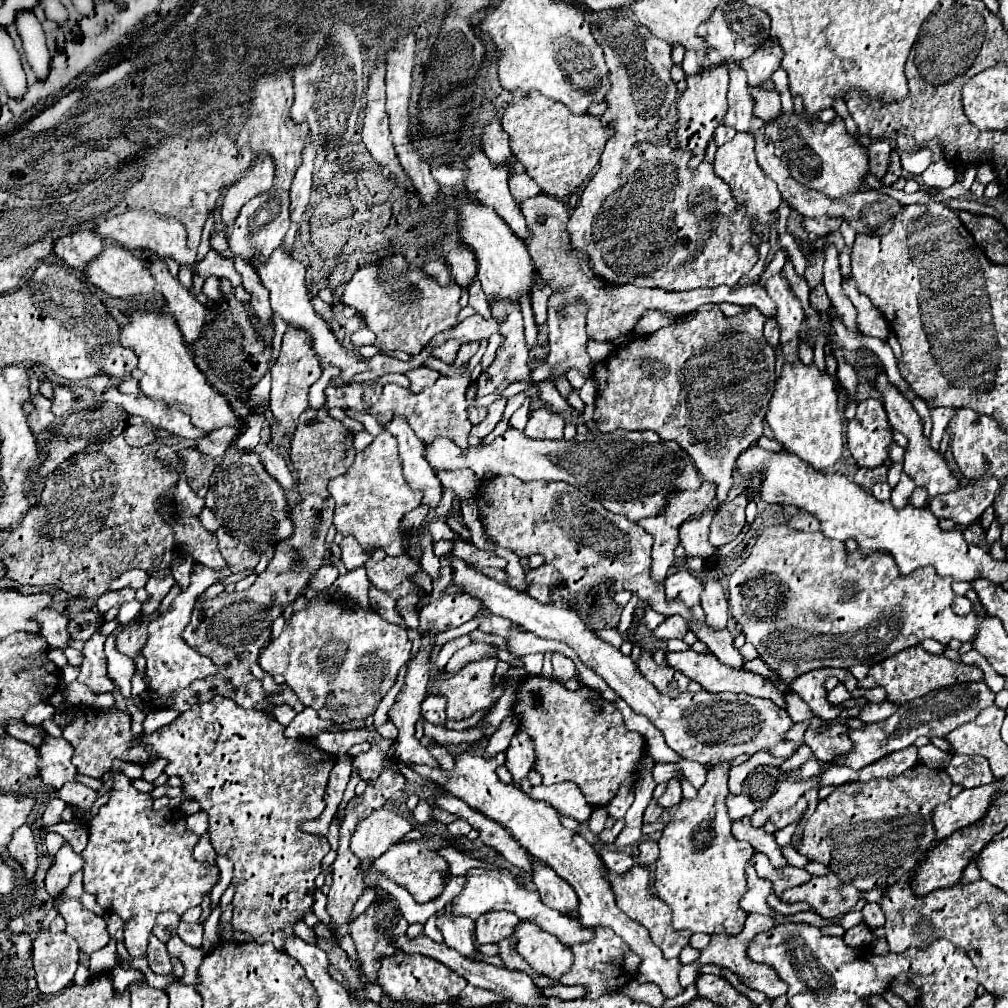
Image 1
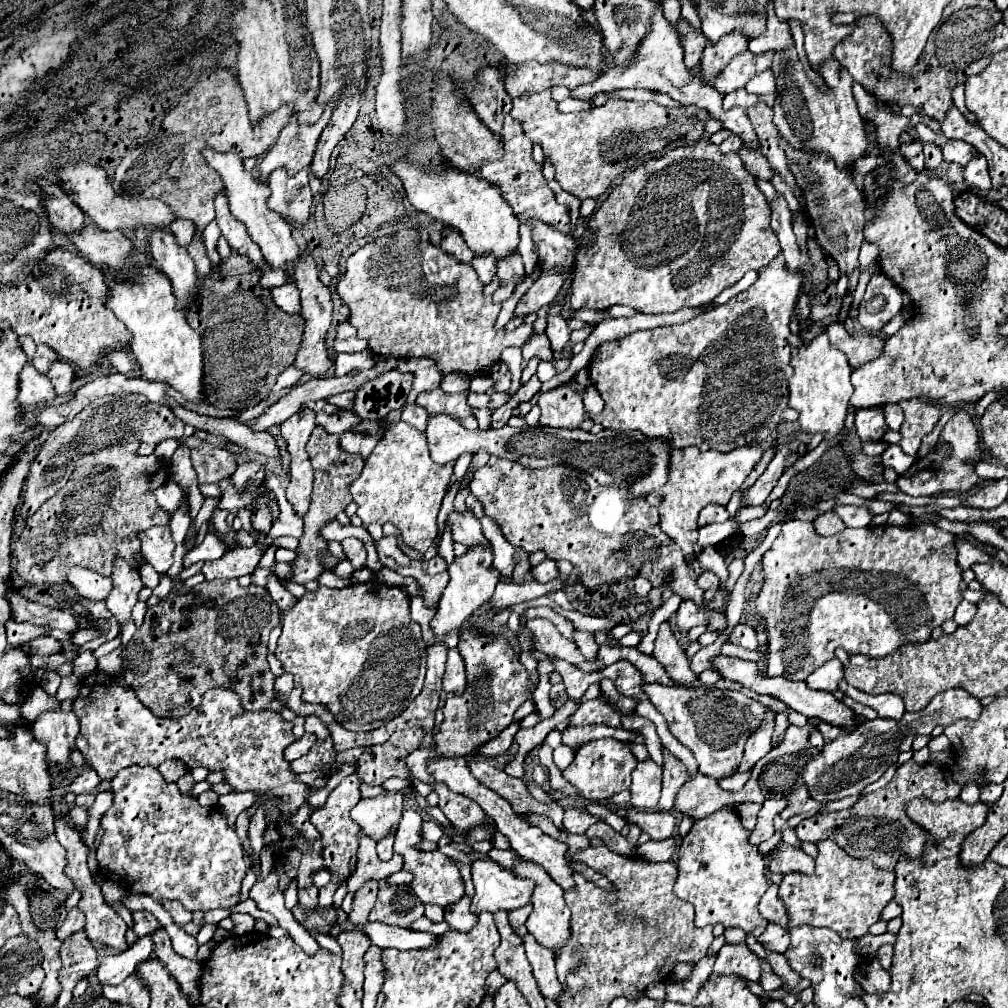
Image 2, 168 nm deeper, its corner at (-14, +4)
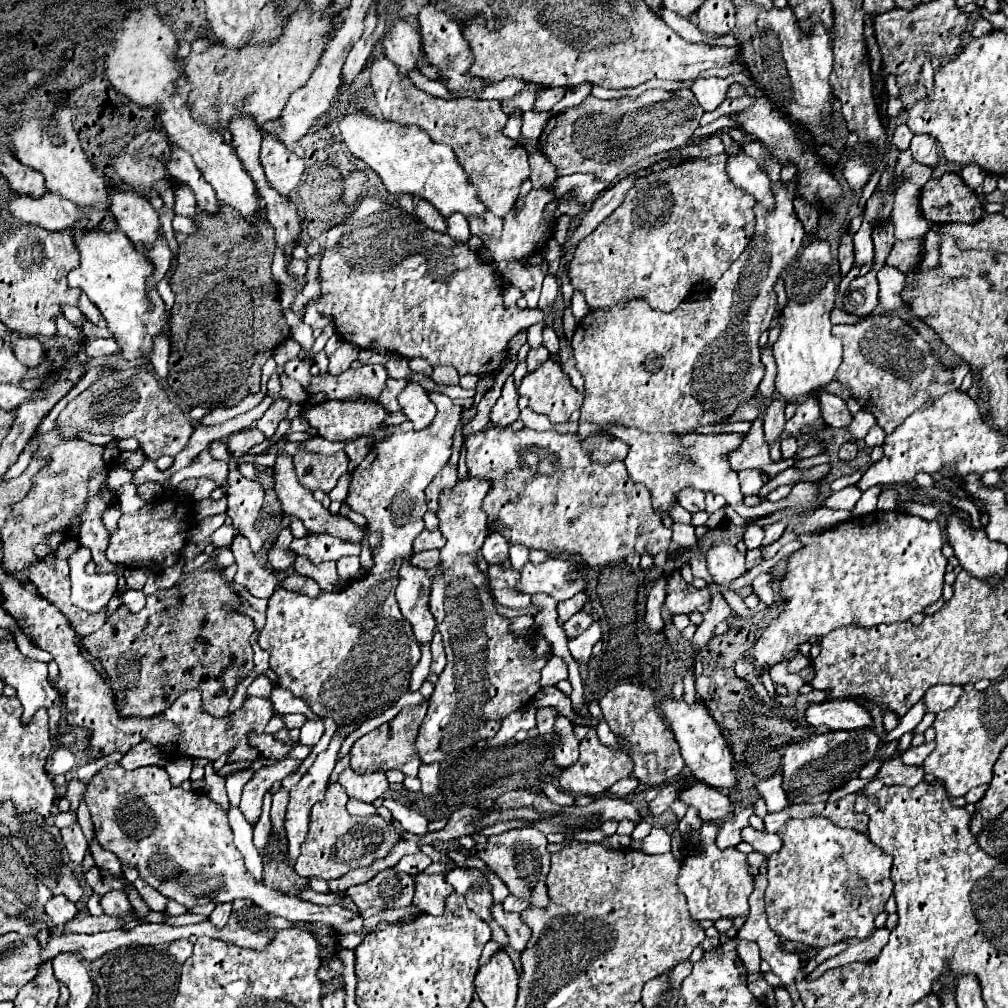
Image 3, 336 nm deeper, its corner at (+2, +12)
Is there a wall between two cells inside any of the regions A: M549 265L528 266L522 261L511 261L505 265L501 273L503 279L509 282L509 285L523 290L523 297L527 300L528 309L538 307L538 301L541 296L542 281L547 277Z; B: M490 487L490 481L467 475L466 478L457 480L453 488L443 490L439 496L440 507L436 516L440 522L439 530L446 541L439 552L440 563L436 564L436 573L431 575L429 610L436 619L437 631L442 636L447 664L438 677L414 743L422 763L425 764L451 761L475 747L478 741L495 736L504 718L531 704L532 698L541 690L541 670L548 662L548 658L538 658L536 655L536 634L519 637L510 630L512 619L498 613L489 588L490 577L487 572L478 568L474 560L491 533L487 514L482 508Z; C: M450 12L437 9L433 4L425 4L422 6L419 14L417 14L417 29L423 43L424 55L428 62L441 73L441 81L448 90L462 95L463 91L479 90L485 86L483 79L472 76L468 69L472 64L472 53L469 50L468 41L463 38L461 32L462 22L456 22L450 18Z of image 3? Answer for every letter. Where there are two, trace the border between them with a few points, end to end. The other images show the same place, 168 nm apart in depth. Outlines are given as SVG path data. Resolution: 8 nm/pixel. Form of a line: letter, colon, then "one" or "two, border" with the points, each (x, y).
A: one
B: two, border (473, 559), (470, 556), (459, 555), (448, 568), (443, 567), (440, 562)
C: one

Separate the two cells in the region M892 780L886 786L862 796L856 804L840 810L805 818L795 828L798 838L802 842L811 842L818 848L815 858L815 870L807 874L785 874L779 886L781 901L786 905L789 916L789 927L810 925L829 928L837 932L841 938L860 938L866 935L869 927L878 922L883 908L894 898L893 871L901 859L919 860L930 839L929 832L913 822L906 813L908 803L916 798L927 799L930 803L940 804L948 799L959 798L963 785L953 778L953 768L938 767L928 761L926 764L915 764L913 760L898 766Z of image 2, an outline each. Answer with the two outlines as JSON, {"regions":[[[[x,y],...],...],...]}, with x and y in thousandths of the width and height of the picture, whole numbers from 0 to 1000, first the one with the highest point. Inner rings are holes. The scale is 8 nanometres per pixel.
{"regions":[[[[903,753],[890,763],[879,780],[855,790],[842,802],[822,808],[813,807],[796,813],[789,821],[792,831],[796,835],[810,838],[817,833],[825,833],[843,850],[862,853],[868,861],[880,865],[885,865],[894,852],[912,853],[923,828],[918,821],[902,812],[899,807],[901,797],[909,792],[920,793],[926,798],[948,793],[951,792],[955,779],[945,772],[945,762],[931,761],[923,755],[913,759]]],[[[825,833],[813,835],[811,841],[807,866],[779,867],[773,879],[775,894],[780,898],[783,909],[782,921],[804,918],[811,922],[822,921],[834,931],[856,930],[887,891],[888,865],[868,861],[862,853],[843,850]]]]}

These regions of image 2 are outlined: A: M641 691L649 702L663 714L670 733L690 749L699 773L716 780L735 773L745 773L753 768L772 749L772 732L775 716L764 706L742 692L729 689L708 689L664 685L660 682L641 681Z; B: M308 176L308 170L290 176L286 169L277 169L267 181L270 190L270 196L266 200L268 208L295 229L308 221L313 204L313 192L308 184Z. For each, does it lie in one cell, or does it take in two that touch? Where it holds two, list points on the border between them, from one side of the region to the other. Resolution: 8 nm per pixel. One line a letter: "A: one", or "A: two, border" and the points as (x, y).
A: two, border (770, 710), (764, 716), (763, 724), (746, 740), (742, 757), (737, 765), (737, 772)
B: one

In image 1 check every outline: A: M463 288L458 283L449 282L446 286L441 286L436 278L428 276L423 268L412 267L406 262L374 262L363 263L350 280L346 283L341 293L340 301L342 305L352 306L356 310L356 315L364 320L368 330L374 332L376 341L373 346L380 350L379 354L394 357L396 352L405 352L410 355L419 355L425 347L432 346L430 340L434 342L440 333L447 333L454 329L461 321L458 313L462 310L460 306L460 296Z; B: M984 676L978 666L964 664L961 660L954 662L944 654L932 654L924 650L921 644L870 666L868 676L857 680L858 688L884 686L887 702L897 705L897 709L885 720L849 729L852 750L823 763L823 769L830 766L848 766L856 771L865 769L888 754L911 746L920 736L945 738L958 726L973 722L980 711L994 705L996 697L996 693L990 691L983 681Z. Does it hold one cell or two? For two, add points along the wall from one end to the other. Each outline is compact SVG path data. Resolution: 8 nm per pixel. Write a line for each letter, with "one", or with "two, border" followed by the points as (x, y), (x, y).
A: one
B: two, border (982, 681), (953, 683), (945, 687), (933, 689), (897, 707)

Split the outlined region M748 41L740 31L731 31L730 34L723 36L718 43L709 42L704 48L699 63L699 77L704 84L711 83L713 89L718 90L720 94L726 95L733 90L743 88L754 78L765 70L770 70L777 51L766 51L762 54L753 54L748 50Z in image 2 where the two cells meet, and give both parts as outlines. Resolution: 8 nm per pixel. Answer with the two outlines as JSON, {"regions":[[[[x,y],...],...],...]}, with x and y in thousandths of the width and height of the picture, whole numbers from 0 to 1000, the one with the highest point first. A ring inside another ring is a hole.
{"regions":[[[[725,31],[712,43],[703,42],[698,48],[693,63],[693,76],[698,83],[705,82],[722,65],[726,58],[742,49],[742,41],[734,31]]],[[[741,49],[726,58],[714,74],[705,80],[705,85],[716,94],[737,87],[748,75],[752,75],[759,69],[764,69],[770,56],[771,51],[769,50],[747,54]]]]}

